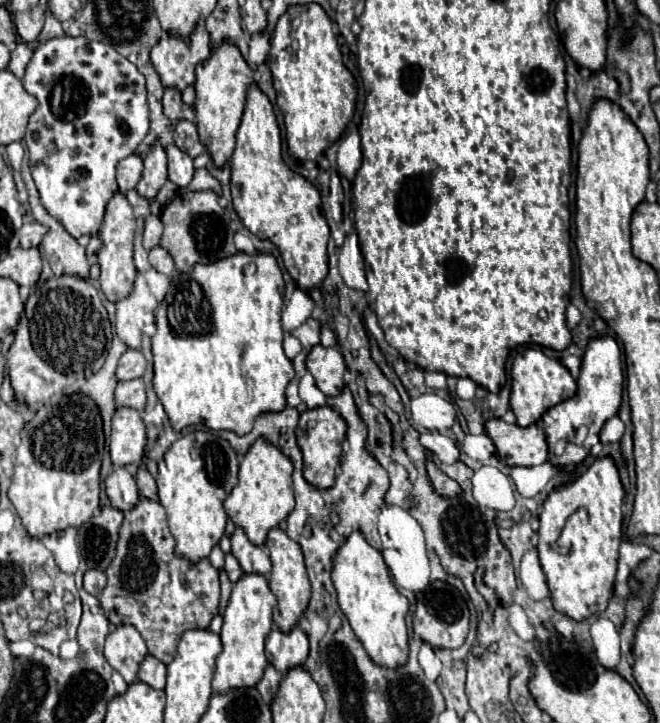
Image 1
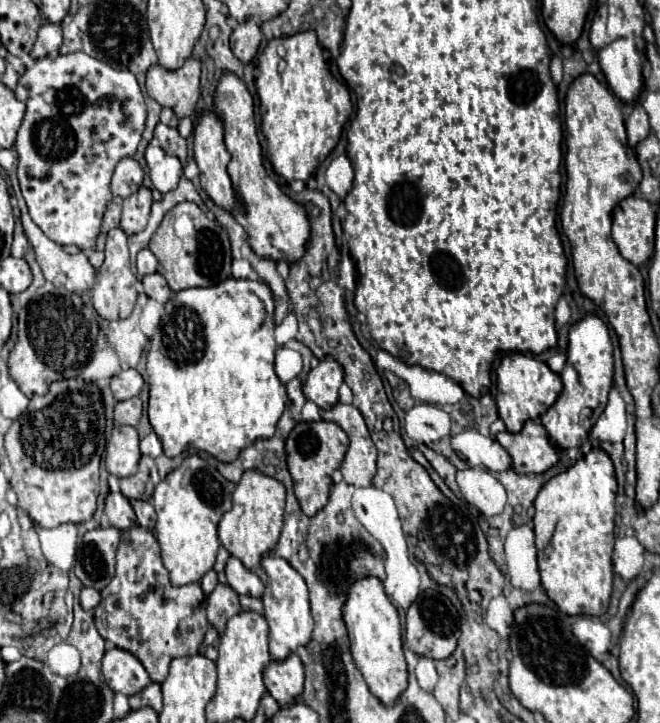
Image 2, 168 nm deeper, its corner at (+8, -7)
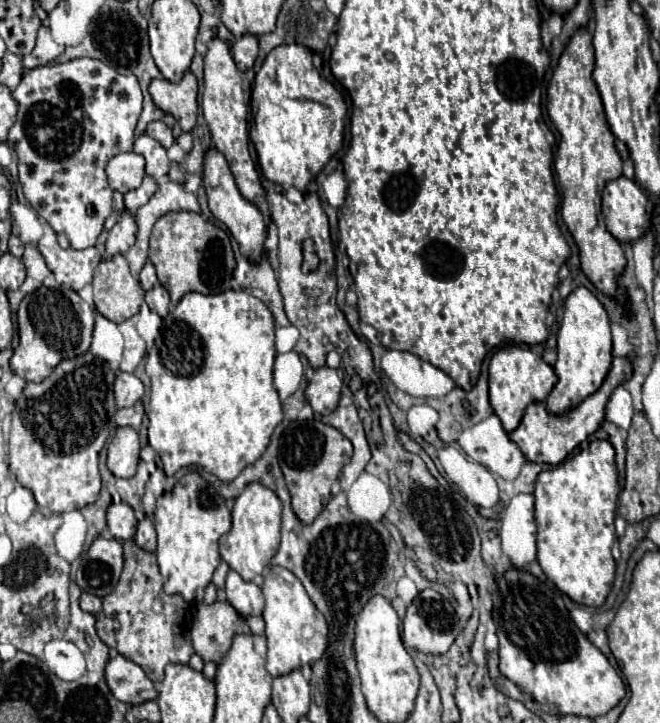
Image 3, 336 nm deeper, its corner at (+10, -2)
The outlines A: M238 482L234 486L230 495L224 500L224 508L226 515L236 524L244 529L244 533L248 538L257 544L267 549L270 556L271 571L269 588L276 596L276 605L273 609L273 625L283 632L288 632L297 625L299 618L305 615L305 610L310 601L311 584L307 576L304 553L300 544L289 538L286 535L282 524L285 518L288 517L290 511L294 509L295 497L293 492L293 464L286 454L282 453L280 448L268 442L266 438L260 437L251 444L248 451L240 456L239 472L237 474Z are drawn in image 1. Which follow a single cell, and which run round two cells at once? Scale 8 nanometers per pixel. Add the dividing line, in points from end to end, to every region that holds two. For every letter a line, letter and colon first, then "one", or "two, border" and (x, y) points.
A: two, border (281, 526), (275, 525), (267, 532), (263, 545)

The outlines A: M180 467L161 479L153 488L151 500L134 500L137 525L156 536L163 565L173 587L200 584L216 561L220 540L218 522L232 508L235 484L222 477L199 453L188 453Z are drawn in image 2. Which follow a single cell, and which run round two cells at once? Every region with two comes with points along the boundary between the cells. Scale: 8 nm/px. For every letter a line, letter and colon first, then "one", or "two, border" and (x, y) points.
A: two, border (150, 501), (156, 514), (155, 533)

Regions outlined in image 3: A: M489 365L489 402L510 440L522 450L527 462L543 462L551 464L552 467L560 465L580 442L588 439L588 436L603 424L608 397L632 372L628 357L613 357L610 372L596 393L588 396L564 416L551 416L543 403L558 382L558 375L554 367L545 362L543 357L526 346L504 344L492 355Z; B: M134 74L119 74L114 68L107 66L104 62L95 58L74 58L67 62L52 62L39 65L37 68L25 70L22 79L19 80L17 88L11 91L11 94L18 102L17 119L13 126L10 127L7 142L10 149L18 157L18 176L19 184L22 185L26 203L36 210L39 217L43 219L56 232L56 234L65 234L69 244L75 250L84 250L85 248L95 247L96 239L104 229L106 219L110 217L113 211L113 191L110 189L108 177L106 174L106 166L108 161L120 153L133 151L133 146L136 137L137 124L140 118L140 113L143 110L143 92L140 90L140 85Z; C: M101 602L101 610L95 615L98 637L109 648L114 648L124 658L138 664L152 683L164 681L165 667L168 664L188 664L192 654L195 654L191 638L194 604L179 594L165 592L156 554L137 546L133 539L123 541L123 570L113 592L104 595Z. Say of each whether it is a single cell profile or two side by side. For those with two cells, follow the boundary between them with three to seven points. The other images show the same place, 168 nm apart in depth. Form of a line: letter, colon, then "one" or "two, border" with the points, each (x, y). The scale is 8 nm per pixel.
A: two, border (542, 403), (530, 403), (525, 408), (517, 426), (508, 433)
B: one
C: one

